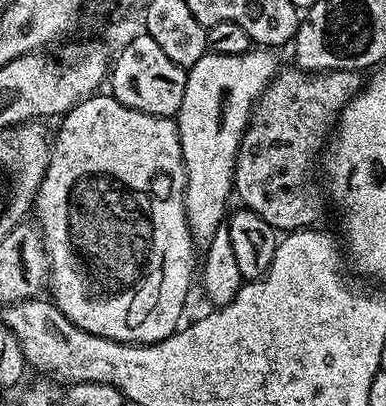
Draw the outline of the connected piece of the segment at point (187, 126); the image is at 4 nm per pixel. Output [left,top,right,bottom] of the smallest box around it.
[174,46,278,250]

